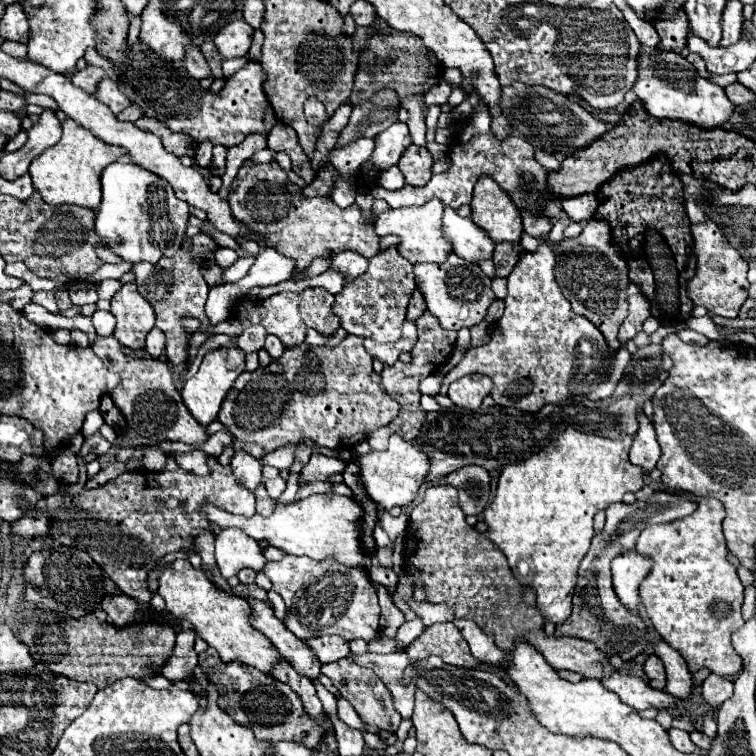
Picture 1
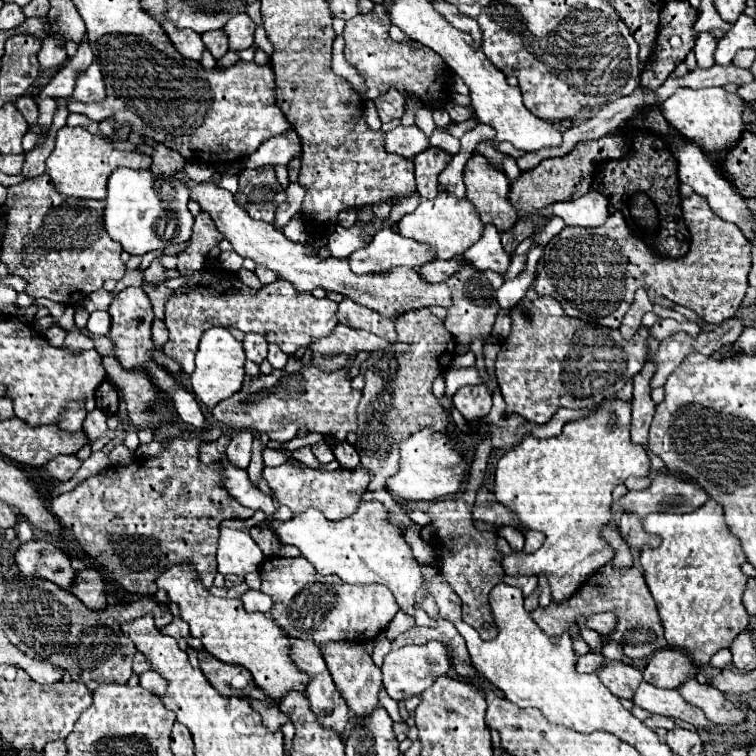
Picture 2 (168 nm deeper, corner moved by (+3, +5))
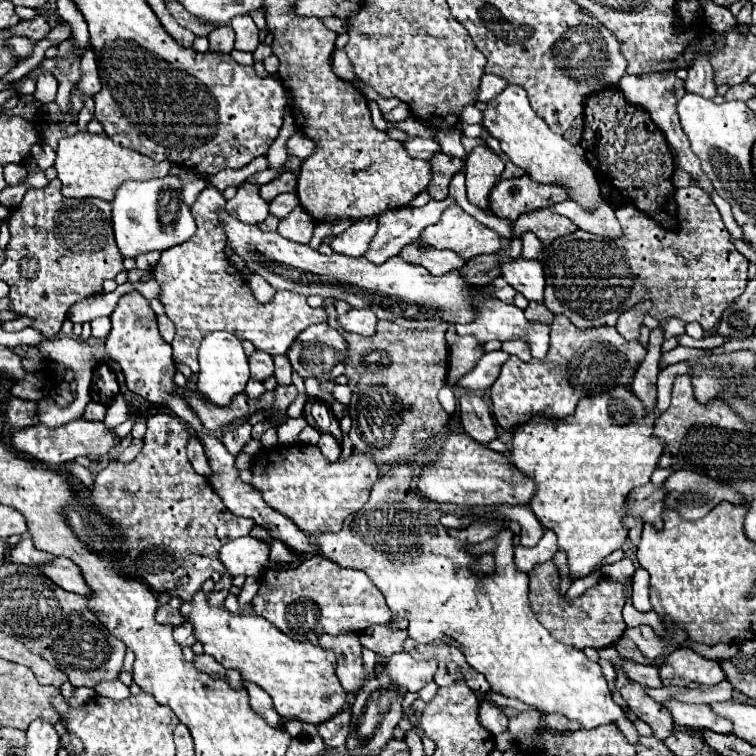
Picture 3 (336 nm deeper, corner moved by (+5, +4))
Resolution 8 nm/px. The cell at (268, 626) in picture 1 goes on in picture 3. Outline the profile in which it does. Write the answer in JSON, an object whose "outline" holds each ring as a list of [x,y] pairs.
{"outline":[[[346,706],[344,712],[336,714],[336,718],[330,718],[328,722],[320,724],[318,732],[320,732],[326,746],[342,748],[346,744],[348,734],[350,734],[350,706]]]}

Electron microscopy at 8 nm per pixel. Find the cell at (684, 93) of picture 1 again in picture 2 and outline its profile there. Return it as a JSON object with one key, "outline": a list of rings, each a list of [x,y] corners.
{"outline":[[[680,87],[674,95],[662,101],[660,107],[664,119],[668,119],[668,123],[688,141],[694,141],[698,147],[702,147],[706,159],[712,159],[712,163],[720,163],[722,151],[734,145],[738,141],[738,135],[742,135],[744,131],[742,123],[744,101],[736,93],[728,93],[722,87],[710,87],[710,89]]]}

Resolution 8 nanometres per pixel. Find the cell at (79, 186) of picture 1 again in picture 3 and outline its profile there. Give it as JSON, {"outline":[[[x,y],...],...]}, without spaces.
{"outline":[[[76,132],[74,136],[66,136],[60,140],[54,168],[58,170],[58,178],[62,182],[62,194],[66,198],[100,198],[114,200],[116,190],[126,180],[148,180],[148,178],[164,178],[168,176],[172,164],[170,162],[154,162],[148,156],[138,154],[136,150],[122,148],[112,142],[106,134],[90,134]]]}

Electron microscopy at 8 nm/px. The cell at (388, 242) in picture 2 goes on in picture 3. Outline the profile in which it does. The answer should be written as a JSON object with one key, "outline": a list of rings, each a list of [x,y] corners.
{"outline":[[[408,244],[400,256],[412,264],[424,266],[431,274],[439,276],[456,270],[466,264],[466,261],[450,250],[438,250],[436,248],[418,248],[418,244]]]}

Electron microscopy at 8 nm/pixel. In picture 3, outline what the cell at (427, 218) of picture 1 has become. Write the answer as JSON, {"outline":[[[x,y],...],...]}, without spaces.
{"outline":[[[458,204],[444,210],[438,224],[428,226],[420,238],[438,250],[454,250],[464,260],[500,250],[500,236],[468,216]]]}

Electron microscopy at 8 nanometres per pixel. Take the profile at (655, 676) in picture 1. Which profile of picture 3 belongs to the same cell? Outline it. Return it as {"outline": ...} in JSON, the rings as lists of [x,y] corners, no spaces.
{"outline":[[[678,648],[676,652],[672,652],[666,662],[660,666],[660,676],[664,686],[688,686],[690,682],[698,682],[698,684],[718,684],[726,678],[724,670],[720,668],[720,664],[716,660],[708,660],[700,654],[696,654],[692,648]]]}

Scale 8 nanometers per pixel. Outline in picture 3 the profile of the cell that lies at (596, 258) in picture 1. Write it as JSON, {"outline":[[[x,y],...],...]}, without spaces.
{"outline":[[[694,181],[689,186],[676,189],[674,200],[680,220],[676,232],[658,226],[636,206],[628,204],[616,210],[616,216],[624,228],[624,238],[620,240],[600,240],[598,236],[582,230],[554,240],[540,256],[546,274],[546,308],[554,314],[564,314],[578,328],[594,328],[614,326],[624,310],[632,308],[636,302],[650,300],[652,308],[649,314],[656,320],[666,320],[666,316],[670,316],[684,322],[698,322],[706,332],[714,330],[728,304],[732,304],[732,300],[736,300],[736,296],[740,296],[746,288],[748,260],[732,244],[730,232],[726,230],[710,196]]]}

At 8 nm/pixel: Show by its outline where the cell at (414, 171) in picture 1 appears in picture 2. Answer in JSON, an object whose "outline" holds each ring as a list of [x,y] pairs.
{"outline":[[[428,147],[426,151],[414,155],[414,173],[418,193],[426,199],[434,199],[438,195],[438,175],[450,163],[452,155],[444,153],[442,149]]]}

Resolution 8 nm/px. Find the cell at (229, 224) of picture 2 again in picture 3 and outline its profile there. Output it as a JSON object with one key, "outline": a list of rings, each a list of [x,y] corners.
{"outline":[[[220,210],[220,218],[234,252],[244,258],[250,272],[264,276],[276,290],[290,290],[304,296],[318,294],[322,298],[334,296],[336,300],[348,302],[352,308],[372,308],[378,318],[396,322],[408,330],[428,330],[442,322],[470,324],[476,320],[476,308],[470,296],[472,284],[464,280],[458,270],[434,276],[424,266],[408,264],[400,256],[394,256],[380,266],[364,256],[350,258],[336,252],[324,256],[308,244],[282,238],[278,232],[264,232],[258,226],[242,224],[226,210]]]}

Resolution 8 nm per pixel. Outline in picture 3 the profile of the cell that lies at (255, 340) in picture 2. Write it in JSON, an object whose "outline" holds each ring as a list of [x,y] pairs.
{"outline":[[[256,350],[256,352],[250,356],[250,370],[252,370],[252,378],[254,378],[254,380],[258,380],[258,382],[268,380],[268,378],[274,374],[272,356]]]}

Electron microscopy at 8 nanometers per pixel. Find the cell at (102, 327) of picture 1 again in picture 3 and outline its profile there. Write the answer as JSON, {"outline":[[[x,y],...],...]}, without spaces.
{"outline":[[[96,318],[96,320],[90,322],[90,326],[92,326],[92,336],[94,338],[106,338],[110,328],[112,328],[110,318]]]}

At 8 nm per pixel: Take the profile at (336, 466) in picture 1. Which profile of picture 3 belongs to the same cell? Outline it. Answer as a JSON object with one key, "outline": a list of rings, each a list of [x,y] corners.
{"outline":[[[324,434],[322,438],[320,438],[320,442],[318,442],[318,448],[322,450],[322,454],[328,458],[328,460],[338,460],[340,458],[340,452],[342,452],[342,448],[340,448],[340,440],[336,440],[332,434]]]}

